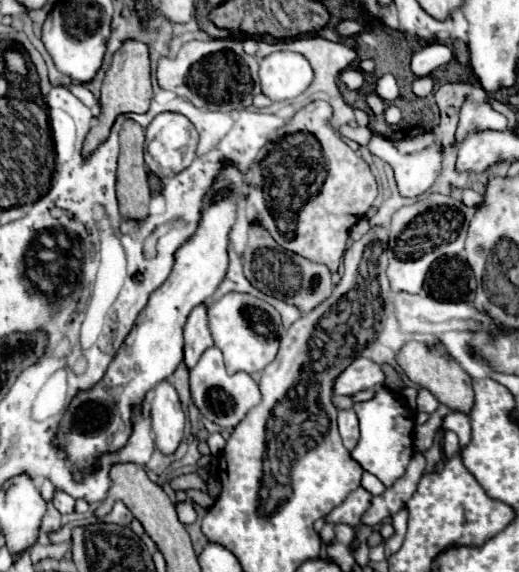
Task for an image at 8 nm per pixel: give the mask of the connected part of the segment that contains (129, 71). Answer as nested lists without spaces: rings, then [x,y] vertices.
[[[125,40],[121,44],[121,48],[113,54],[111,66],[103,78],[103,86],[101,86],[101,114],[97,124],[89,130],[83,152],[89,154],[91,150],[95,150],[95,146],[99,146],[111,130],[113,120],[121,114],[121,112],[147,112],[149,102],[151,102],[153,90],[151,90],[151,66],[149,66],[149,46],[145,42],[139,40]]]

